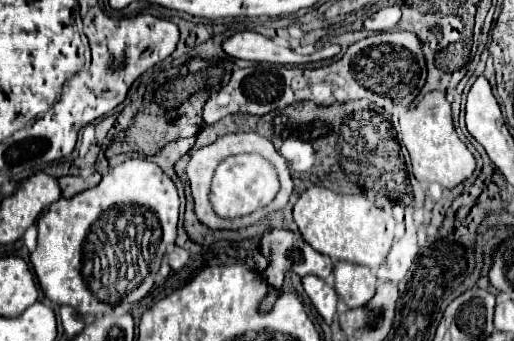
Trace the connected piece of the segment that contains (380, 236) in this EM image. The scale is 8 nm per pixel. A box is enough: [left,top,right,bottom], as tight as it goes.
[293,187,393,271]

